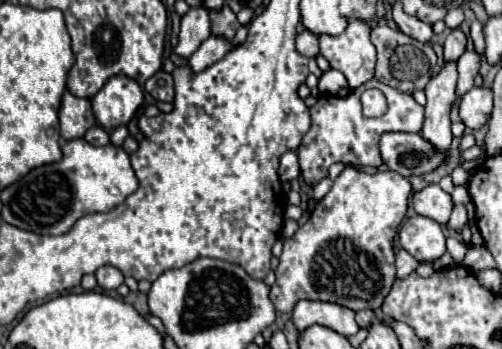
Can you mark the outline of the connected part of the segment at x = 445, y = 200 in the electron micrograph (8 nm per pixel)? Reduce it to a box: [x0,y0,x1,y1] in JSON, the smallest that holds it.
[414,184,452,224]

